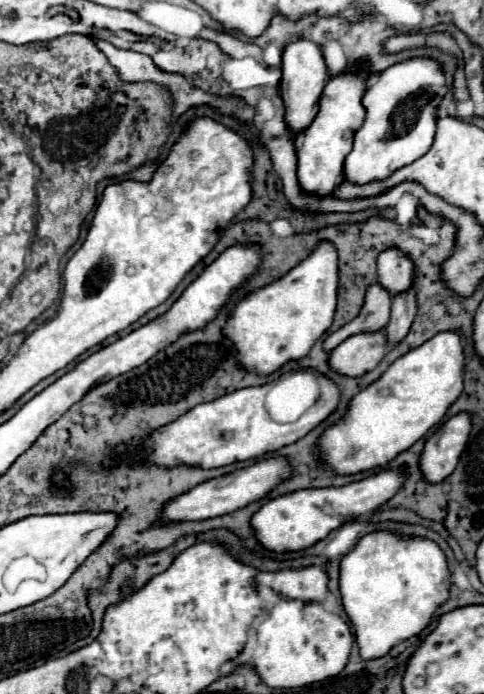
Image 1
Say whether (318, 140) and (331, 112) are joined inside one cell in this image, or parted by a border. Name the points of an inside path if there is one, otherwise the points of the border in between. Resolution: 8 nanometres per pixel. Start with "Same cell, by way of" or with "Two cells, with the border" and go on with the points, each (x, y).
Same cell, by way of (334, 125)

